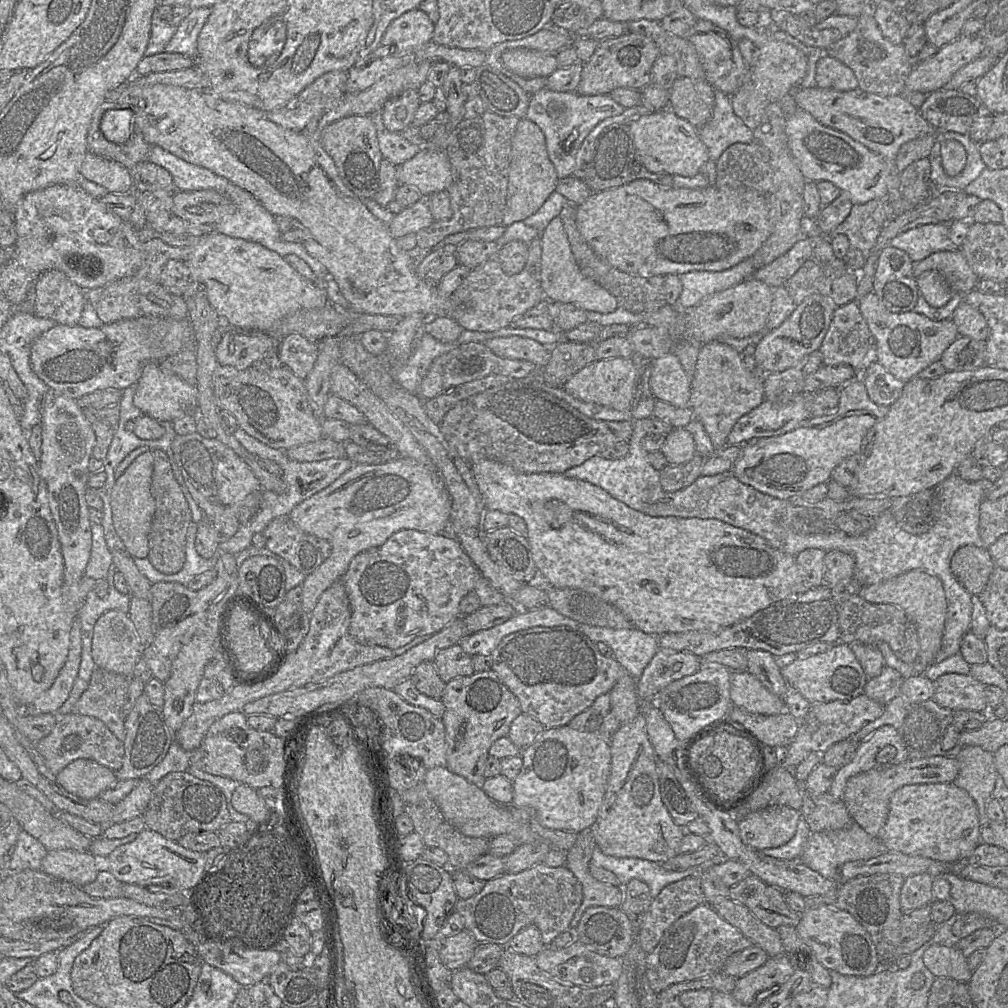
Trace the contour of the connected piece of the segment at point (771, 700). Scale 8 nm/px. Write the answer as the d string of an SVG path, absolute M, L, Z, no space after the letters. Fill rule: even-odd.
M747 670L732 671L730 698L733 706L757 715L777 715L788 712L783 699L770 692Z

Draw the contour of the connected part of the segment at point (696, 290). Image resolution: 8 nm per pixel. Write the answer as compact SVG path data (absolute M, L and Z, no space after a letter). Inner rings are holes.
M750 257L724 271L691 271L678 275L682 282L682 292L672 306L682 310L691 309L707 296L725 291L752 277L756 271Z

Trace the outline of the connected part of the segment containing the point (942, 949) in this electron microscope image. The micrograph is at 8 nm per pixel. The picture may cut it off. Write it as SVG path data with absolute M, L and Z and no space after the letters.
M932 945L924 952L923 962L936 978L946 977L968 983L973 974L968 959L956 947Z

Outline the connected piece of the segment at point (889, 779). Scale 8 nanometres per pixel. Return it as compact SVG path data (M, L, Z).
M932 756L906 760L886 770L870 770L850 777L844 790L843 802L852 821L872 837L881 839L881 831L888 818L890 798L897 789L910 784L951 783L958 773L959 763L956 758Z

